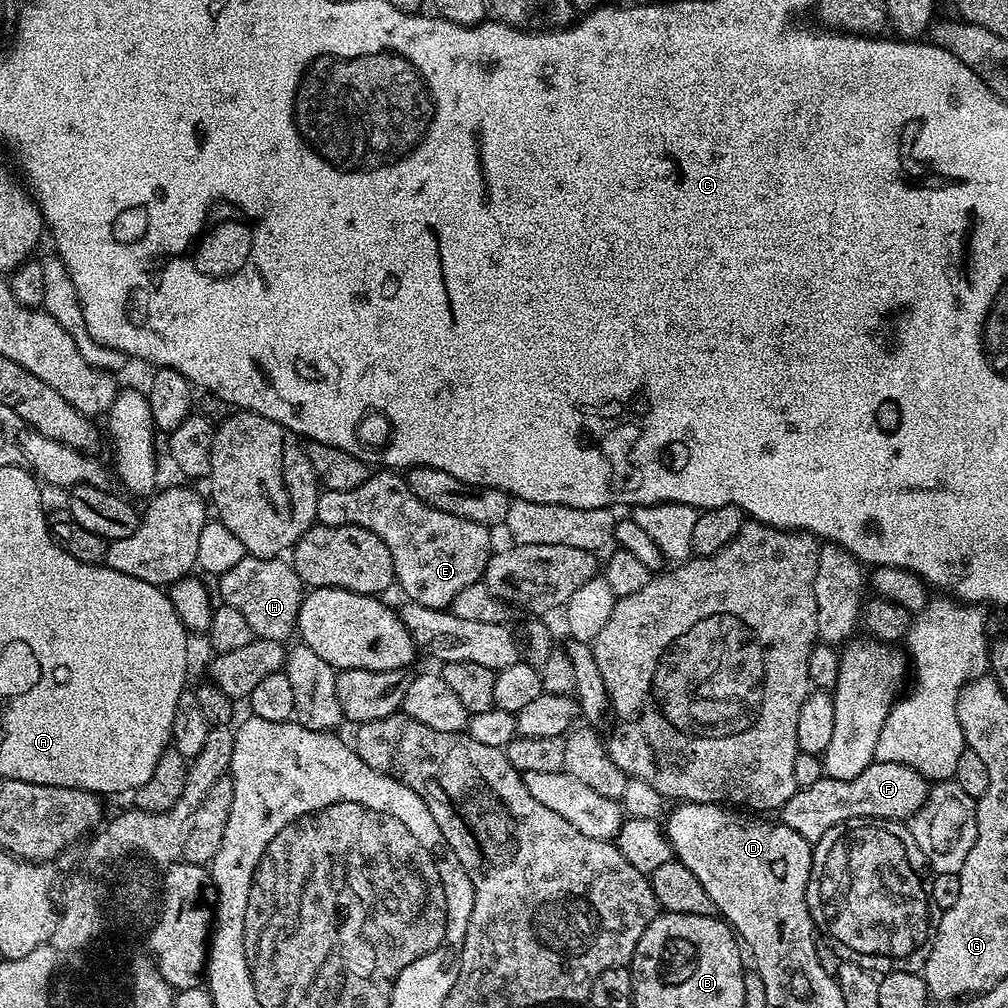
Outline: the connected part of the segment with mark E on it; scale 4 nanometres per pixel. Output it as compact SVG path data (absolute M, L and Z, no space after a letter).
M392 470L373 471L368 480L354 490L321 491L316 497L316 523L326 526L353 524L378 534L378 538L386 542L390 558L394 558L394 574L398 588L408 595L405 597L411 603L431 608L447 609L454 602L454 598L458 598L458 594L466 590L466 586L481 583L488 559L494 551L493 533L486 525L426 506L426 502L414 498L407 479Z

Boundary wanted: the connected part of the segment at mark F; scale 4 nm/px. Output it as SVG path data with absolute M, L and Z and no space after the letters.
M881 760L874 762L858 778L849 780L829 780L823 778L809 788L800 788L779 809L779 823L798 830L802 838L815 842L834 826L850 818L878 818L879 820L907 821L926 802L929 781L905 764L894 764Z

